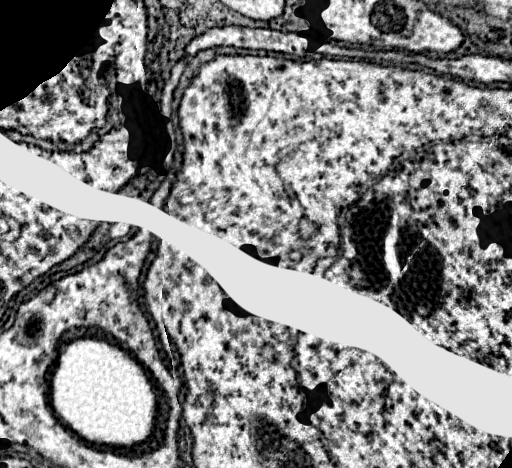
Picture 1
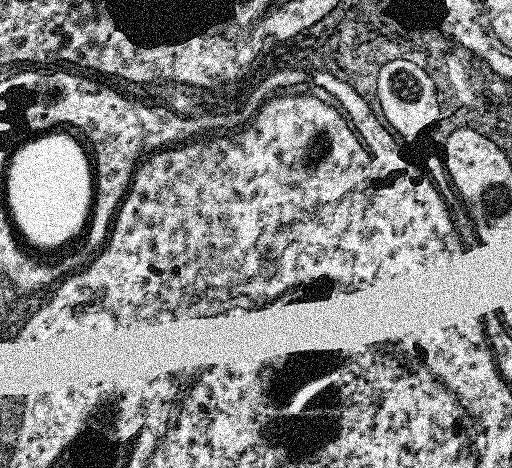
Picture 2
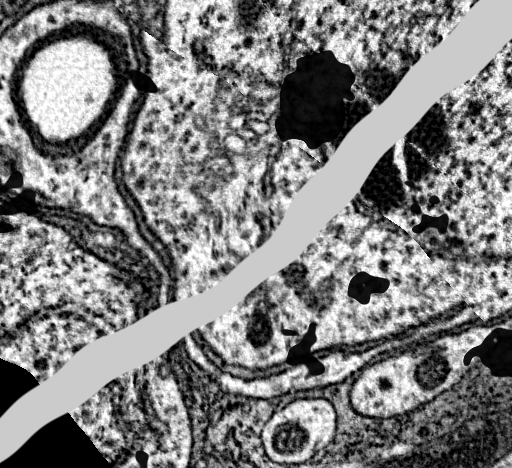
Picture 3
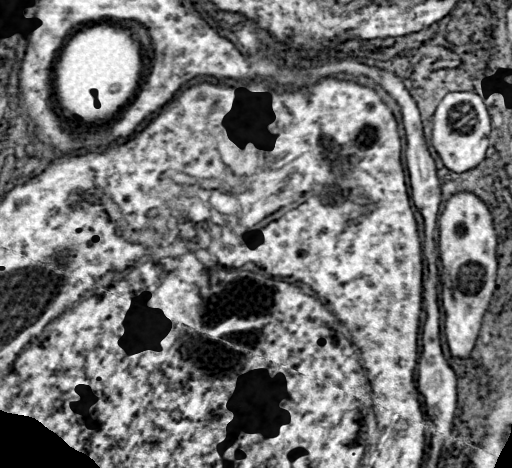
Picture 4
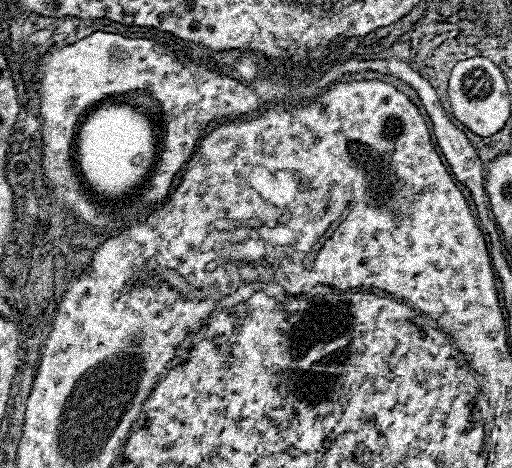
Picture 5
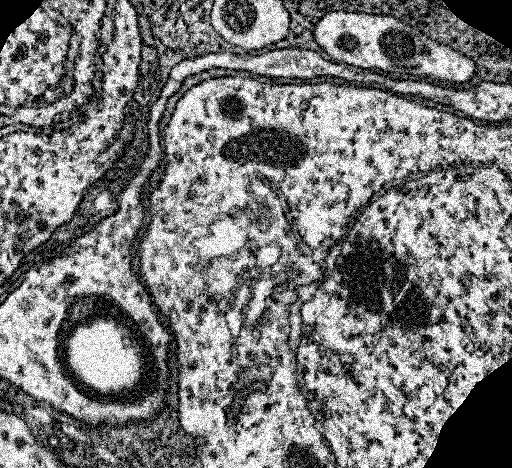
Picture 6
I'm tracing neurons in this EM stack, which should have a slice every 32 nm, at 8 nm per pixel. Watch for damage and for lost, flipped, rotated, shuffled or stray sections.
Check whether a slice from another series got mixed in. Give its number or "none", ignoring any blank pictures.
none

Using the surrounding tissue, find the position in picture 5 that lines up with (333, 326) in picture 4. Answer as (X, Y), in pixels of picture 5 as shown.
(416, 320)

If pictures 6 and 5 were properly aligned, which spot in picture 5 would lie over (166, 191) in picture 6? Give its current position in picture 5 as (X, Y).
(288, 114)

